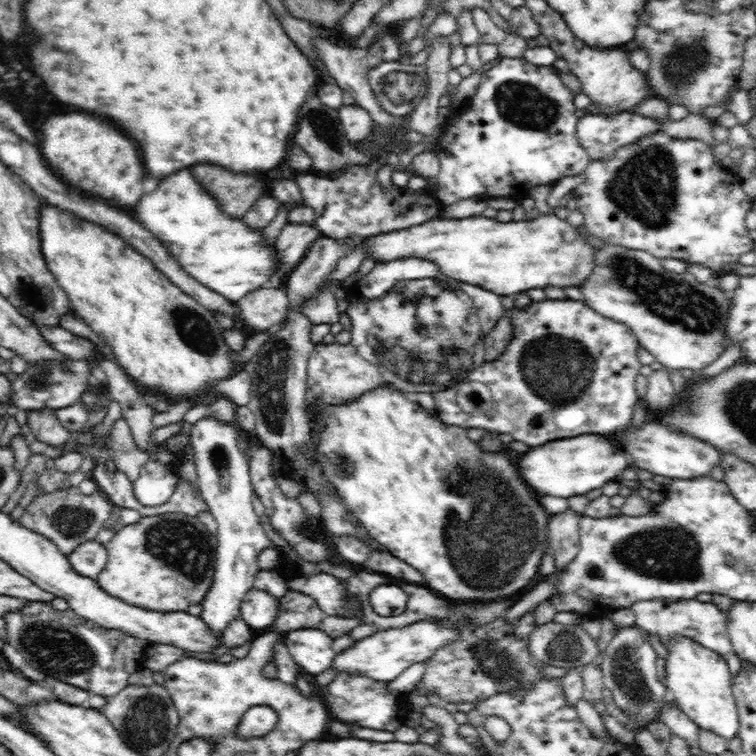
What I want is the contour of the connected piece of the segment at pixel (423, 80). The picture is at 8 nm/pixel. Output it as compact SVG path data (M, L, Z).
M383 62L368 70L368 80L383 110L407 118L429 87L426 64Z

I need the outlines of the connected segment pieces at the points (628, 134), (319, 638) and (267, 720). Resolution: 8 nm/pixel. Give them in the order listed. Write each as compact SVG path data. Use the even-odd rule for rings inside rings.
M631 112L624 114L592 114L579 119L576 131L576 139L585 149L591 161L607 159L616 150L624 146L632 145L633 142L640 140L642 137L661 131L662 124L654 118L646 118Z
M304 628L288 632L282 638L296 664L305 672L317 675L332 666L336 656L333 640L322 630Z
M252 706L248 712L244 712L238 721L235 735L238 738L258 738L266 736L274 730L278 722L278 713L270 706Z

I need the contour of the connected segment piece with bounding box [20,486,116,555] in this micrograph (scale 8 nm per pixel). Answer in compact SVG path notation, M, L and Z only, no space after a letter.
M78 487L60 488L34 497L20 518L22 526L49 538L65 554L70 554L84 541L92 540L116 507L102 492L84 495Z

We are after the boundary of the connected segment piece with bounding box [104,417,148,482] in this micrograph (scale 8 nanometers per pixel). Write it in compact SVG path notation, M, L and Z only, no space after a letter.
M124 417L114 422L104 443L113 450L112 460L118 465L118 470L124 471L130 482L137 479L142 467L148 462L148 455L136 446L132 431Z

